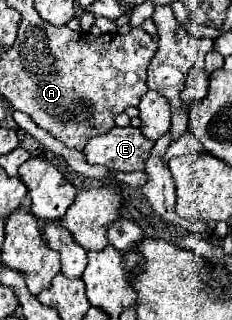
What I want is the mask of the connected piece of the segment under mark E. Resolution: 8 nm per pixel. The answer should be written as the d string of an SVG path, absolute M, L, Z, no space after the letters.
M114 126L108 134L96 136L86 144L86 160L120 172L144 170L144 162L154 142L142 136L140 128Z

